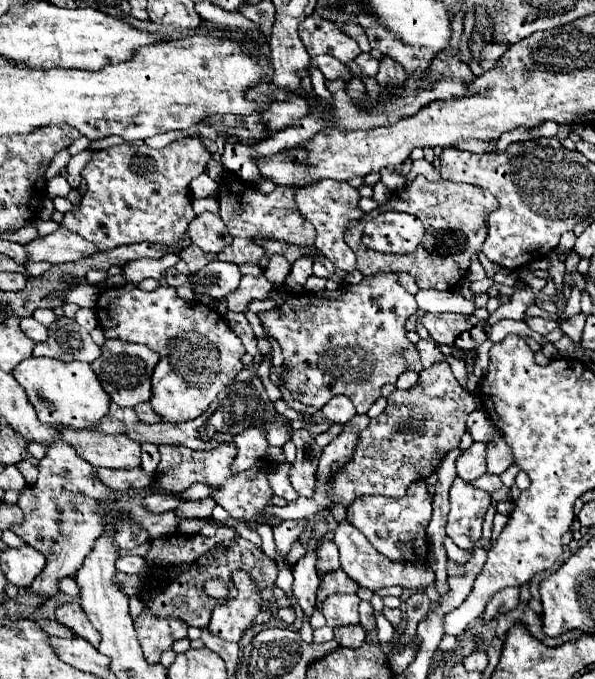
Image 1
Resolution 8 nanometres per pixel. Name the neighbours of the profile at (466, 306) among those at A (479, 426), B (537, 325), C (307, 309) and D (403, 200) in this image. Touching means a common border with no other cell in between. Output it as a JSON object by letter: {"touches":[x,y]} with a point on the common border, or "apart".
{"A":"apart","B":"apart","C":{"touches":[416,302]},"D":{"touches":[438,289]}}

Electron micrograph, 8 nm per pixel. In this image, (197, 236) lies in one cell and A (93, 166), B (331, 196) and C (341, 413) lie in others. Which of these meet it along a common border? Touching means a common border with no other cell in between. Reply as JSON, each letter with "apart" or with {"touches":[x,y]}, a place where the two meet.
{"A":{"touches":[188,225]},"B":"apart","C":"apart"}

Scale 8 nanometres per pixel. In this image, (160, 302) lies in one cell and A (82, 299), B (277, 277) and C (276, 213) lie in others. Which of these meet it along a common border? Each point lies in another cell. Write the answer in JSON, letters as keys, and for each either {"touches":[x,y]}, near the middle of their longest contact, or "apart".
{"A":{"touches":[96,299]},"B":"apart","C":"apart"}

